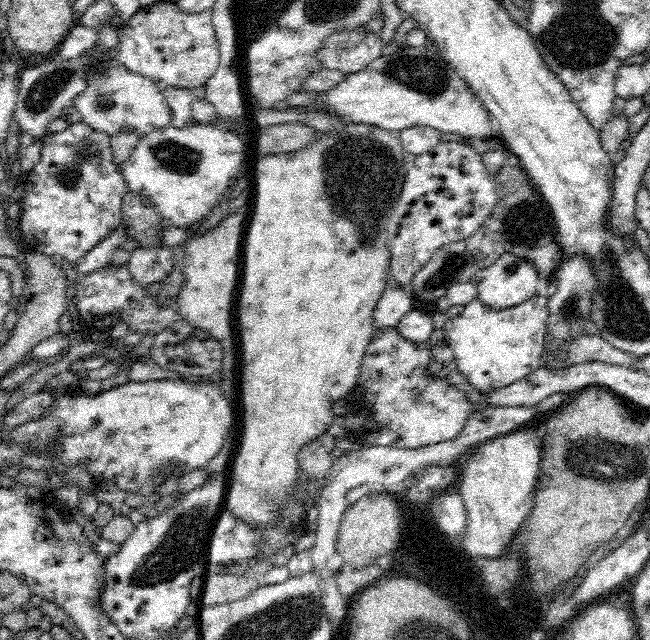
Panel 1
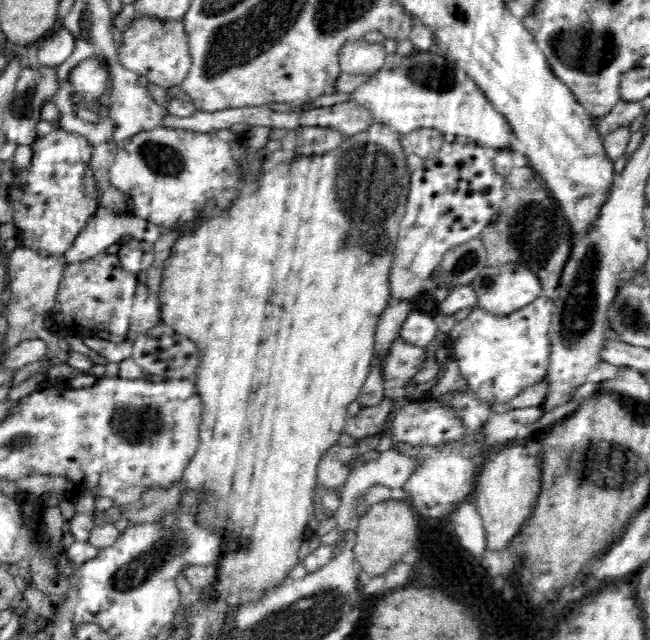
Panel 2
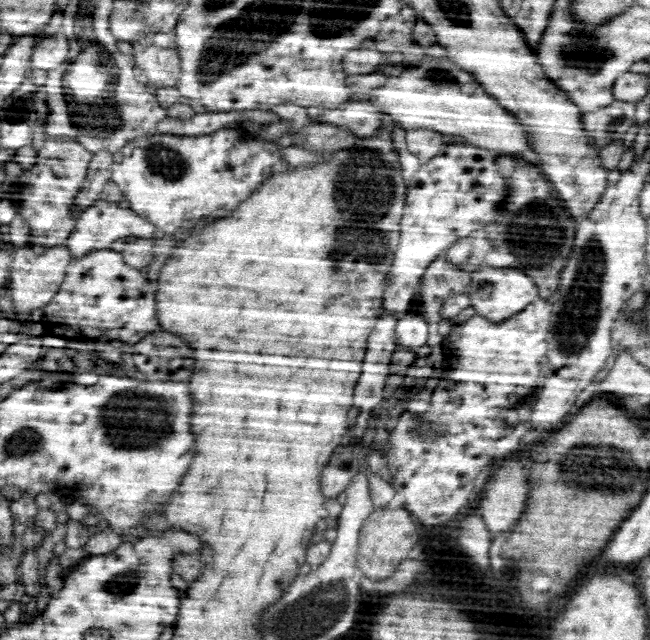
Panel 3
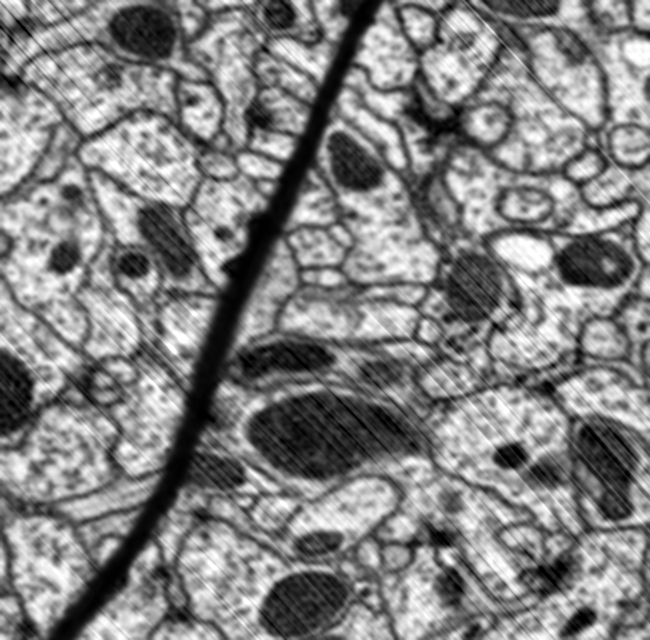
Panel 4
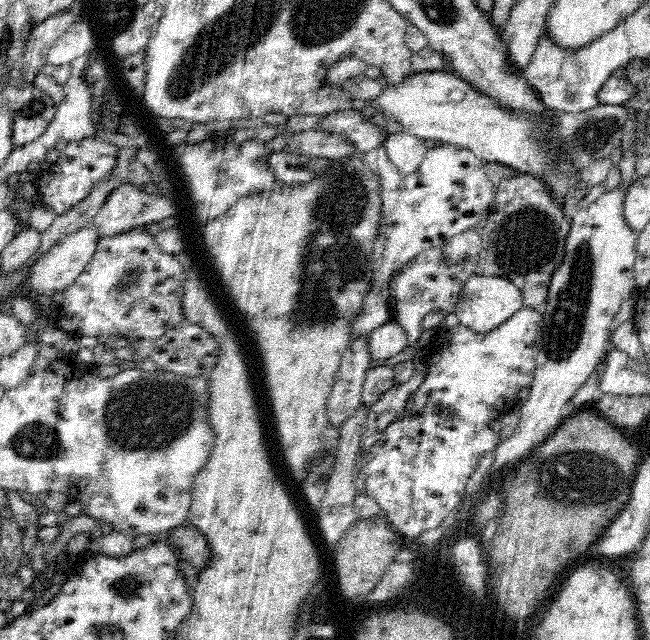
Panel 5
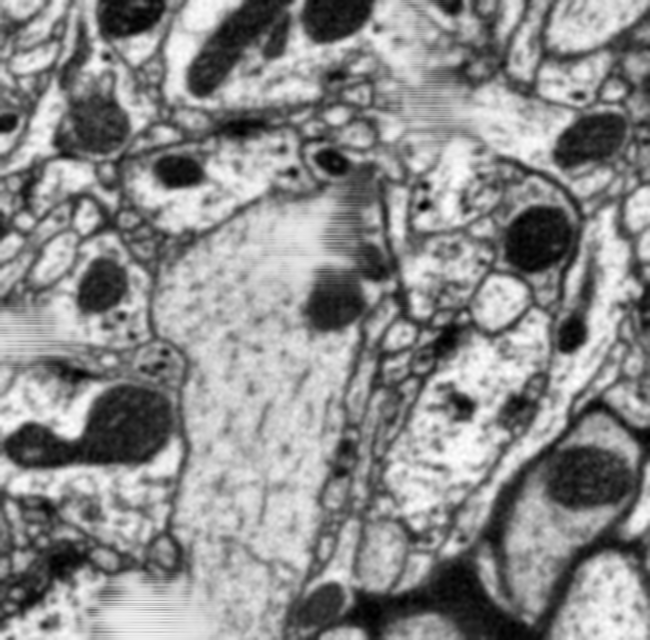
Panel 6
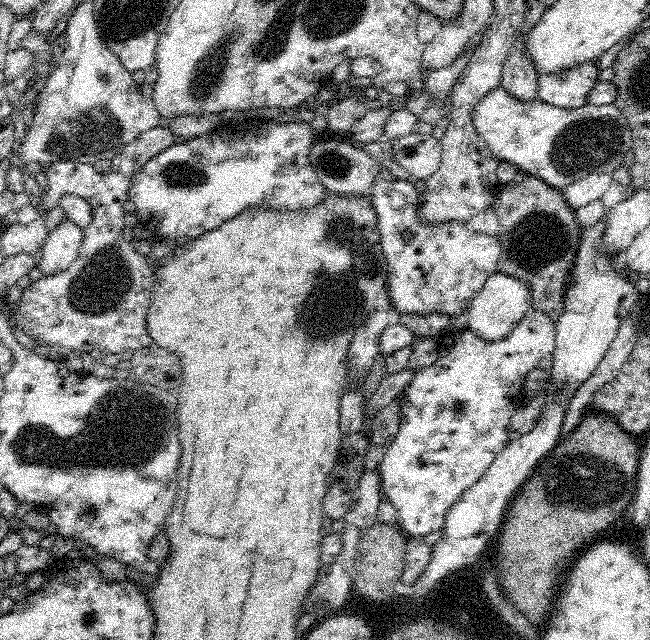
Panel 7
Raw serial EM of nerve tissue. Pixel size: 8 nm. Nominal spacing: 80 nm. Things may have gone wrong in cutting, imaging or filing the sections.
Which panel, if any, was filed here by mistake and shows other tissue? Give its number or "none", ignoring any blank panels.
4

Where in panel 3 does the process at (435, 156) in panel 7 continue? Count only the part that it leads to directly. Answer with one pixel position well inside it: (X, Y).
(425, 144)

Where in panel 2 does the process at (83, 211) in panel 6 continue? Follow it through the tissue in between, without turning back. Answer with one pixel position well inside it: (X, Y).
(104, 227)

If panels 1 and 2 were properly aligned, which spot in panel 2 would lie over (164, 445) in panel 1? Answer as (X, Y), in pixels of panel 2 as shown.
(148, 444)

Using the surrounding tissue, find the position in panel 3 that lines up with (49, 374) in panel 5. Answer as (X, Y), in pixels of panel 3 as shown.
(38, 378)

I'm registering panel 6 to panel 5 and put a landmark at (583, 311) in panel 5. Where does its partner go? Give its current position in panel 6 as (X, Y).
(594, 306)

